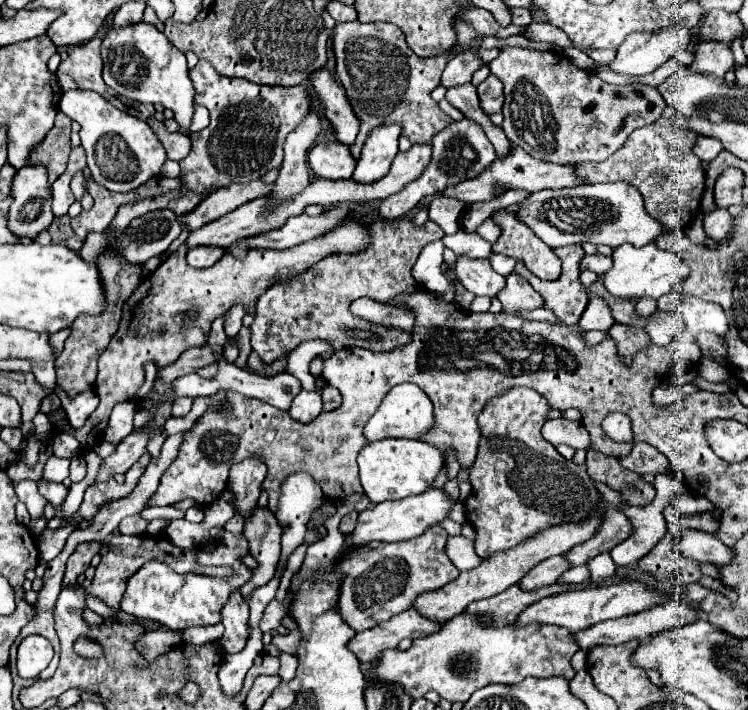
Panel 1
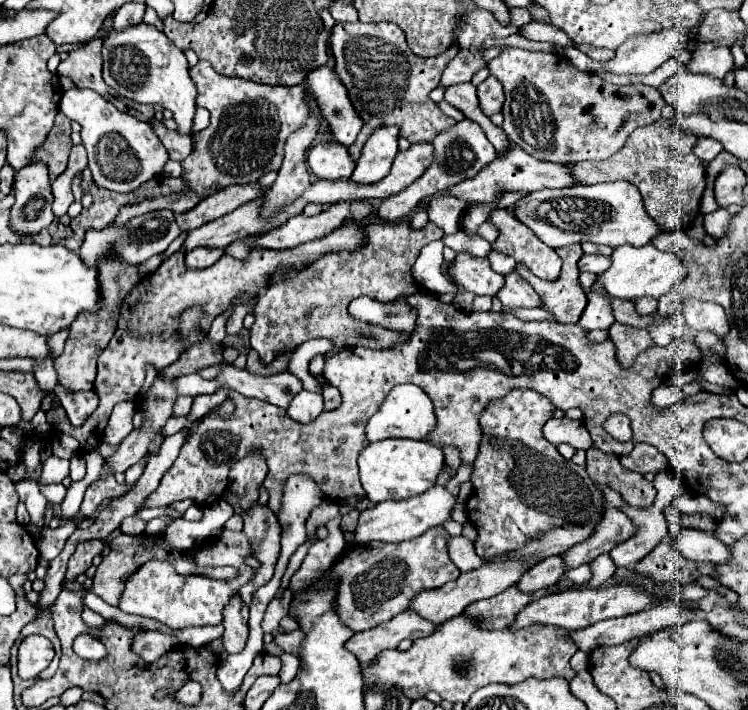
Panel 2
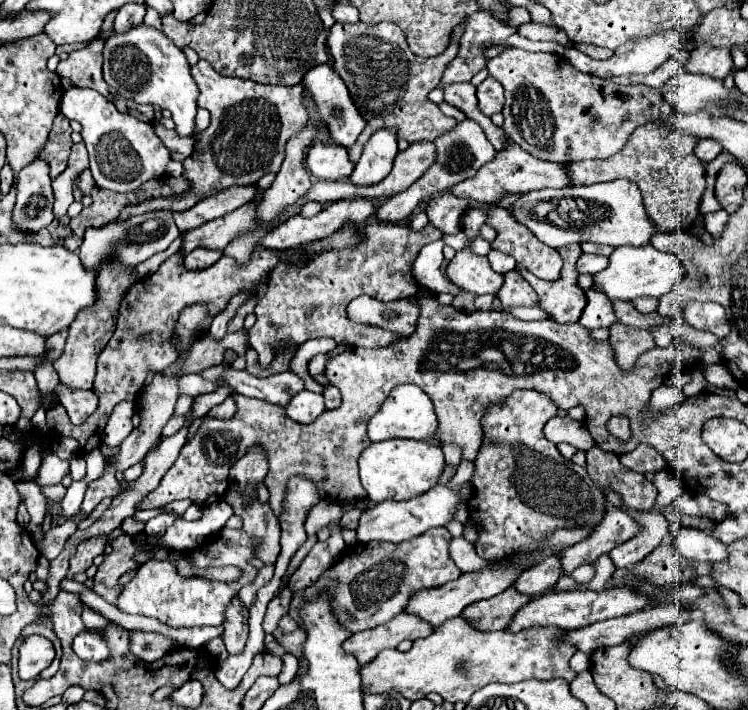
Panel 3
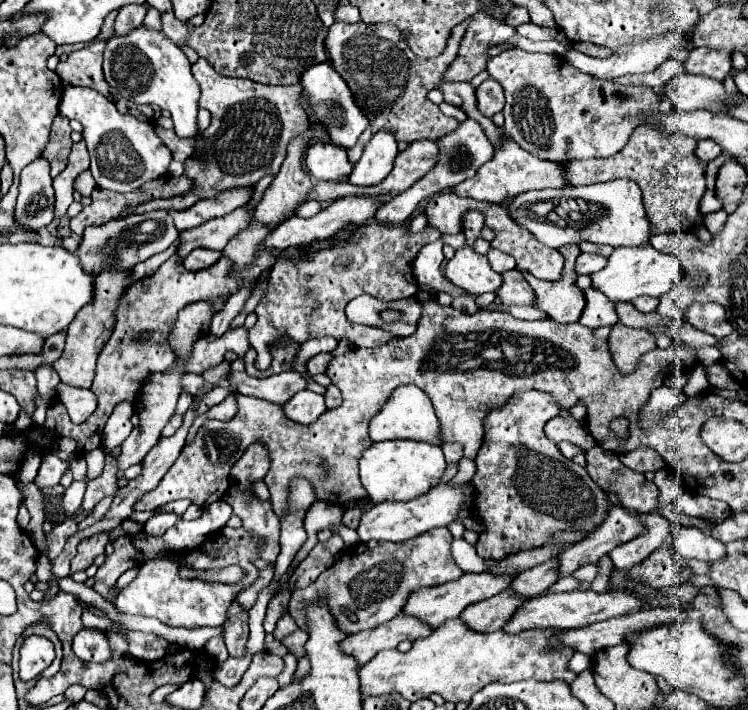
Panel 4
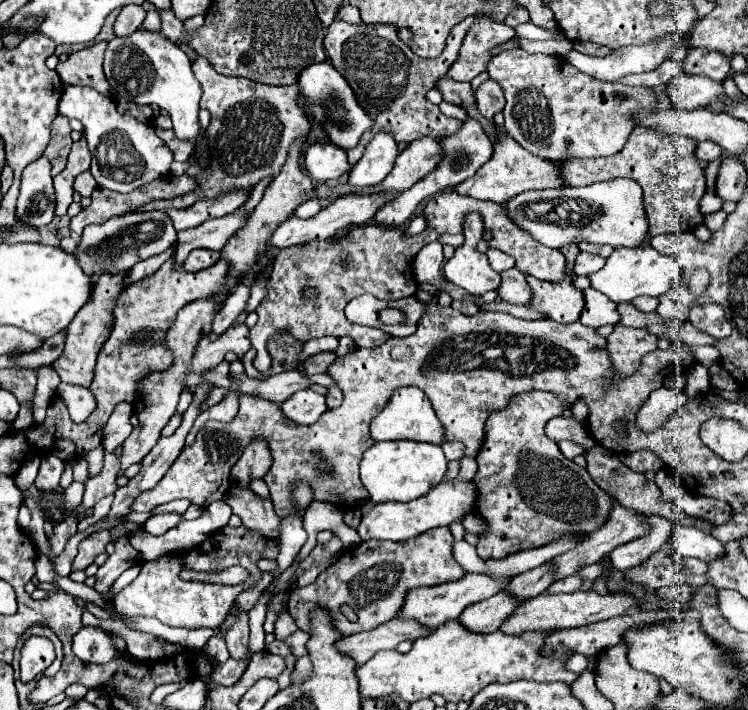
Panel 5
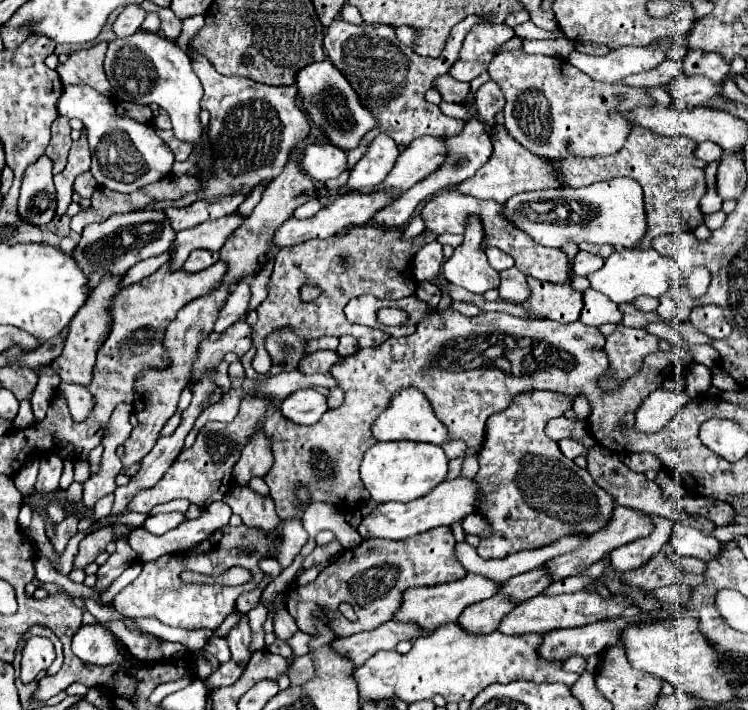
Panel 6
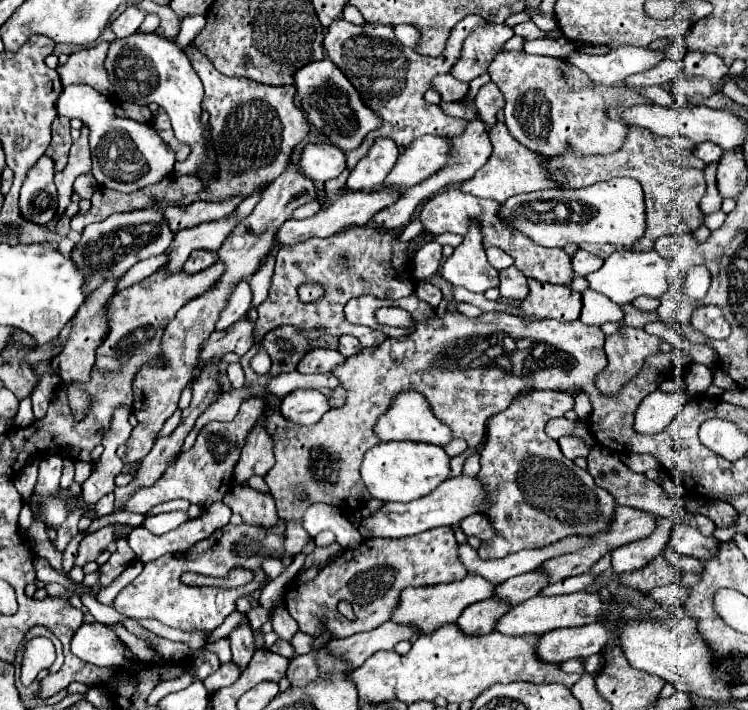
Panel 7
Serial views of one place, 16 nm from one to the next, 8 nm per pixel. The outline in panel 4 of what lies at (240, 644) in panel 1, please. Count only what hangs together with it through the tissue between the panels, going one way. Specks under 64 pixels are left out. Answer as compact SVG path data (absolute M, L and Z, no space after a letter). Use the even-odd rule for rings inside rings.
M234 600L226 612L224 624L224 644L232 656L242 656L248 642L248 610L244 610L238 600Z

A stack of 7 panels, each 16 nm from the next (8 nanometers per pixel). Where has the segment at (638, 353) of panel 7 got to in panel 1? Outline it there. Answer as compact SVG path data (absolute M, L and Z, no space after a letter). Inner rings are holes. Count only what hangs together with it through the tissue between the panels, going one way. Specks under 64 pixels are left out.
M618 322L610 328L610 334L616 340L620 356L622 356L624 362L630 362L632 356L638 350L642 350L642 348L646 348L652 343L650 337L643 329L626 324L618 324Z

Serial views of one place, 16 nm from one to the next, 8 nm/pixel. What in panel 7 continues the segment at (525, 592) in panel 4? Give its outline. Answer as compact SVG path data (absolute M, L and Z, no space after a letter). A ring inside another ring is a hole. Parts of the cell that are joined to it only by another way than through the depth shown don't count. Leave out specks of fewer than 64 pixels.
M532 570L532 572L520 574L516 578L502 582L496 588L496 596L508 600L512 606L518 606L524 600L534 598L546 586L548 586L548 578L540 570Z

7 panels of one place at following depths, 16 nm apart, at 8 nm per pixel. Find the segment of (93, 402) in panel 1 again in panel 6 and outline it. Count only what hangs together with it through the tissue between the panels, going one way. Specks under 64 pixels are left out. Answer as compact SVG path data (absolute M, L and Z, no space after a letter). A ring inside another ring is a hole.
M62 382L58 386L58 392L64 394L64 398L68 402L68 408L70 408L70 416L72 416L74 422L82 422L84 418L88 418L88 414L92 412L94 400L92 400L92 394L86 388Z

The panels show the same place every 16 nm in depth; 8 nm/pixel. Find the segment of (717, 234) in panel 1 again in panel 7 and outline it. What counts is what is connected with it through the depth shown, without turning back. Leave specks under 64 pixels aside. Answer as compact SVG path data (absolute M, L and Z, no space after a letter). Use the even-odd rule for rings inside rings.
M720 210L720 212L714 212L714 214L708 214L704 216L704 224L708 226L708 230L718 230L726 220L726 214Z

